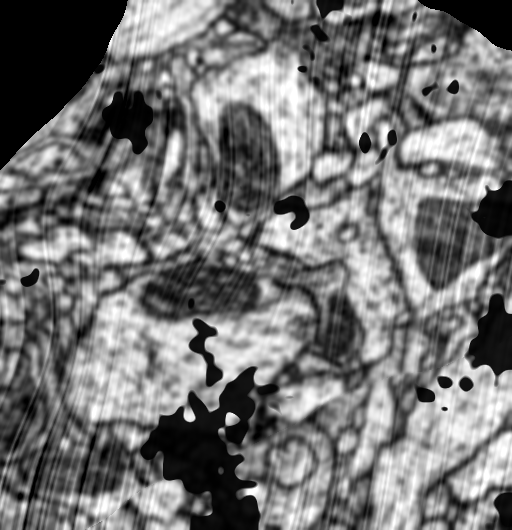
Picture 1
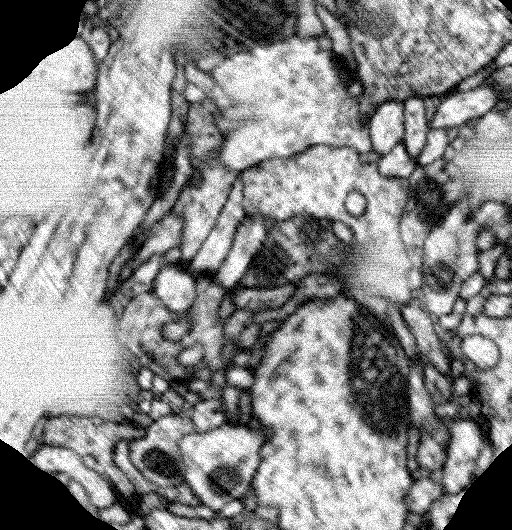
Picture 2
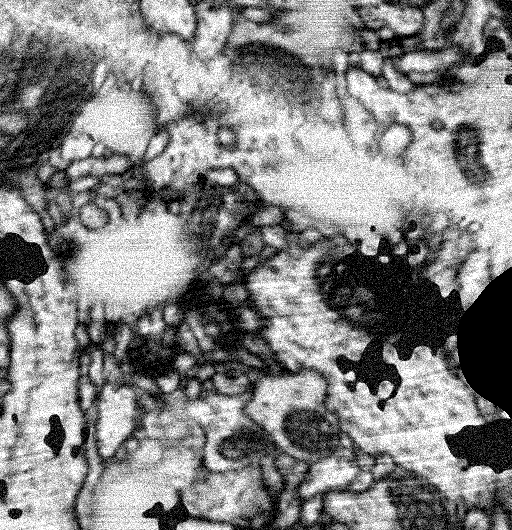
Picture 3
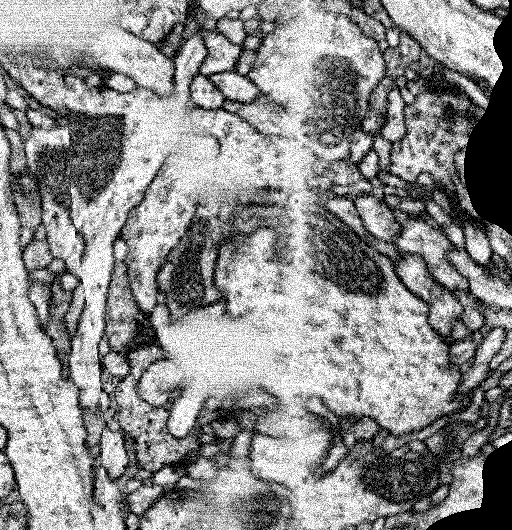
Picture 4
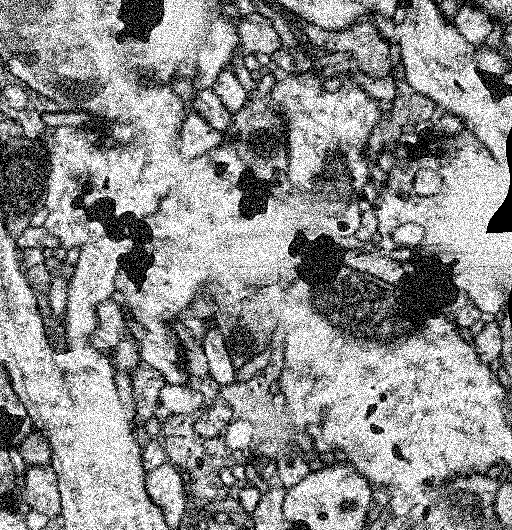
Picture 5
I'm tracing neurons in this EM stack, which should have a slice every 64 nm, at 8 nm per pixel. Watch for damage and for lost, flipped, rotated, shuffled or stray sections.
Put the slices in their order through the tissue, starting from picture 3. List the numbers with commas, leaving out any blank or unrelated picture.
3, 2, 5, 4, 1

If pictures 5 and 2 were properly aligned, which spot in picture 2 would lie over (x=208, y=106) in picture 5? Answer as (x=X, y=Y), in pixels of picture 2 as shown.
(x=417, y=140)

